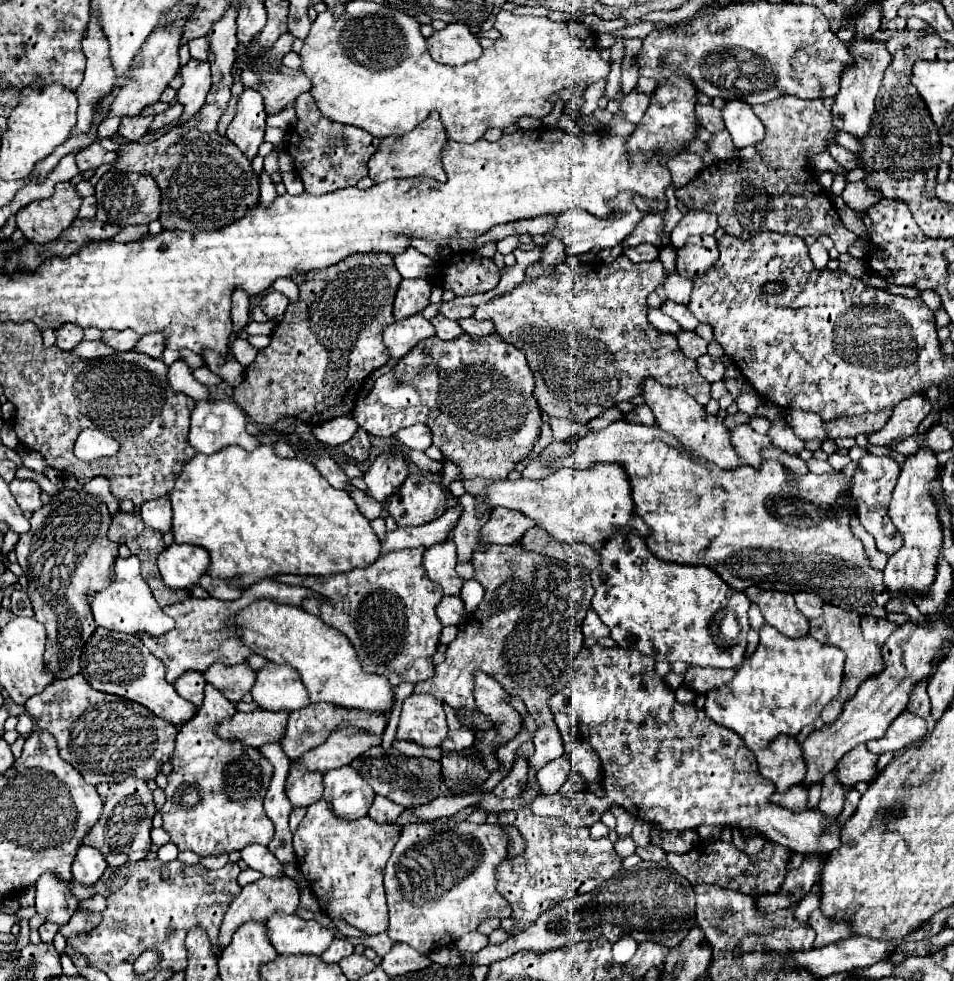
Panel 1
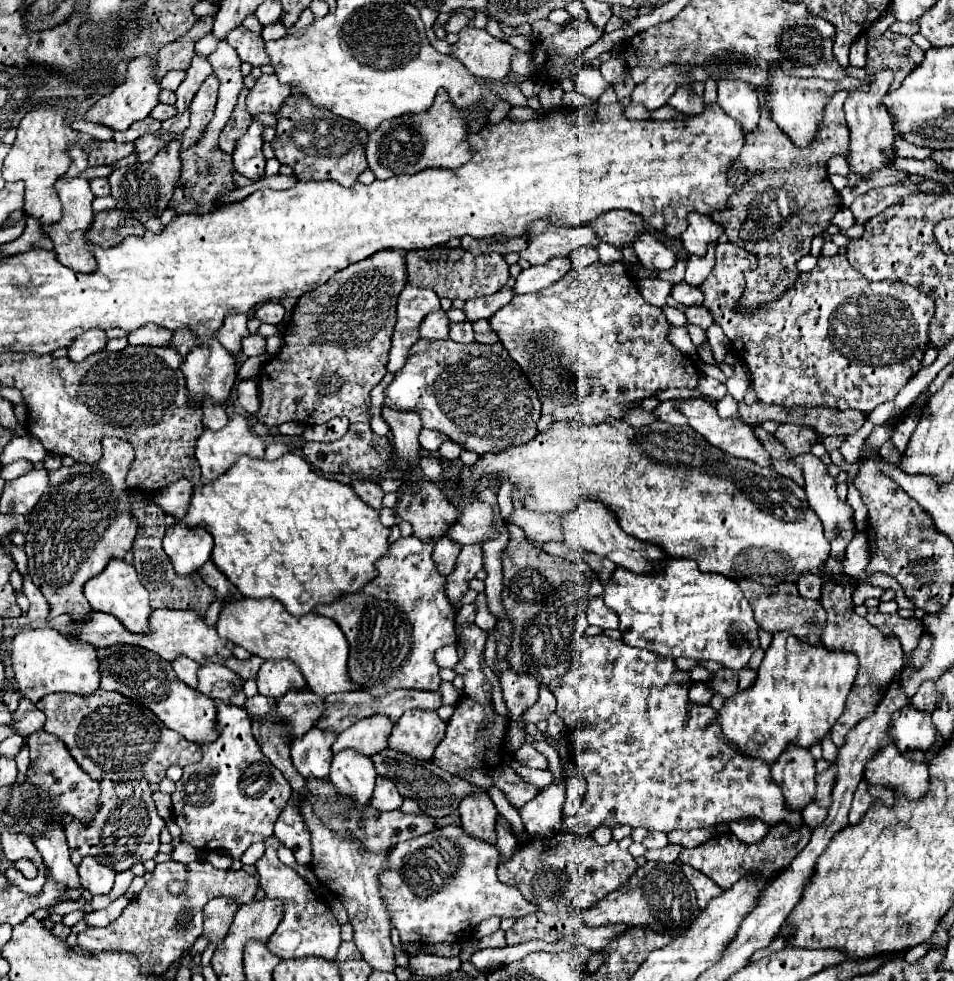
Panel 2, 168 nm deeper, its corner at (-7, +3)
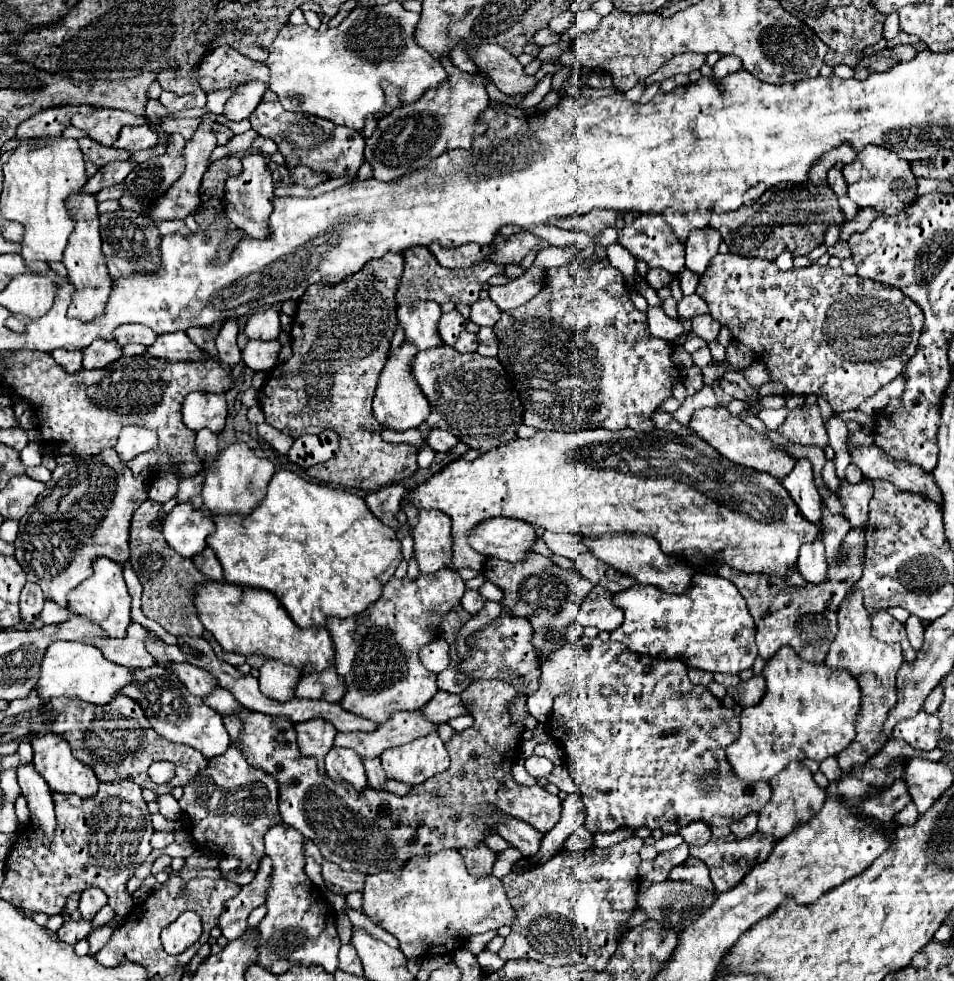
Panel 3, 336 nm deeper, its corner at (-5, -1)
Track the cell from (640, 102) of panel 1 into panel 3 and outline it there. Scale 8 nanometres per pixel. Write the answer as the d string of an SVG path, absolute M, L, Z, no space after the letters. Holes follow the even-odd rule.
M682 53L682 55L676 55L674 59L666 61L654 75L650 75L646 79L646 87L650 87L652 83L662 83L664 79L670 79L670 77L676 77L678 73L692 73L692 71L698 71L706 61L706 55L696 55L696 53Z

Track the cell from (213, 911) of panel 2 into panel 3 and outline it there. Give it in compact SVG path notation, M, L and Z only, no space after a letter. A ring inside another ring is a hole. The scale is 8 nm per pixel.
M264 857L260 861L260 869L258 869L254 881L244 885L236 897L226 901L226 907L222 909L222 915L218 921L218 927L224 937L242 935L246 929L246 919L248 919L250 911L264 903L266 889L270 885L270 865L272 865L270 859Z

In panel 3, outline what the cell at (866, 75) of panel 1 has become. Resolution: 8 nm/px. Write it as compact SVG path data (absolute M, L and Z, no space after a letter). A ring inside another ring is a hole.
M864 147L858 151L856 161L842 167L842 175L848 183L848 197L856 205L872 205L886 215L894 215L906 209L916 197L916 177L910 171L910 163L900 159L894 151L882 147Z

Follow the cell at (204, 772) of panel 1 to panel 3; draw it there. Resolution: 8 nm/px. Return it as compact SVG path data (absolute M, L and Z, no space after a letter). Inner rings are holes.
M244 731L230 743L226 753L208 759L206 769L198 771L190 785L184 787L184 795L178 803L198 849L210 849L220 857L234 855L242 865L250 865L264 857L264 833L282 819L278 813L278 781L266 775L266 771L246 763L238 747L242 735Z

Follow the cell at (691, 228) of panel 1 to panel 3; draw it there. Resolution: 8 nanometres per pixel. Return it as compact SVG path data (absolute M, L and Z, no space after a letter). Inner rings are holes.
M704 227L704 229L692 229L684 249L686 249L686 269L704 275L710 259L718 253L718 245L720 245L722 237L716 229L712 227Z

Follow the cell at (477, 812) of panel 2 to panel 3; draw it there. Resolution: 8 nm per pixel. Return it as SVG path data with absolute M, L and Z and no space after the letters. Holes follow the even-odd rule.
M480 843L478 847L462 849L460 853L466 859L466 865L468 865L470 873L474 873L474 875L488 875L488 873L492 873L492 865L496 861L496 853L488 845Z

